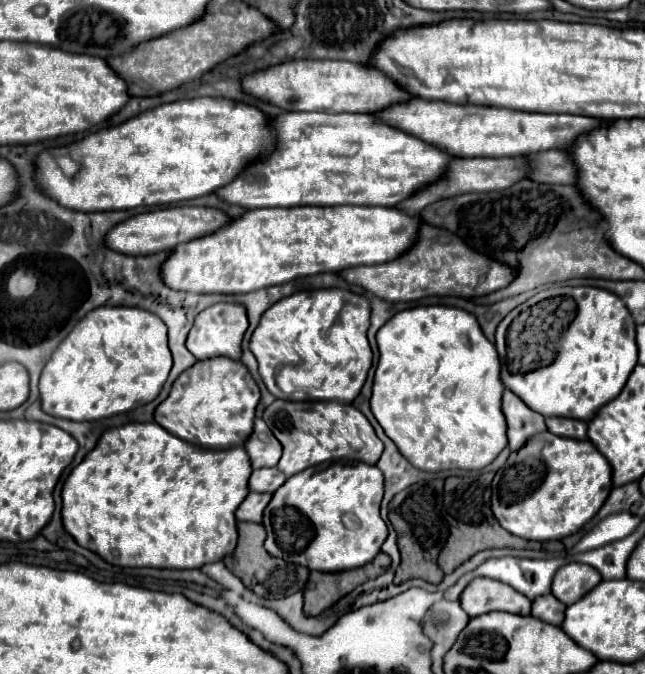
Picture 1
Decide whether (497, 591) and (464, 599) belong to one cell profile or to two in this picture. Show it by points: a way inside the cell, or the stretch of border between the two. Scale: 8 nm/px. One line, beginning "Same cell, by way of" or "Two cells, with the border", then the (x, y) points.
Same cell, by way of (480, 585)

